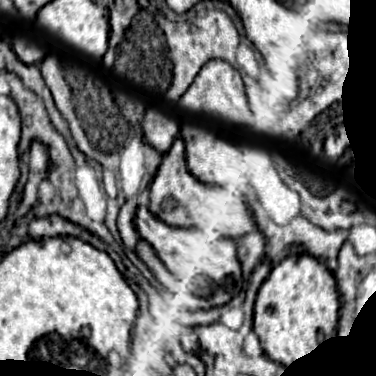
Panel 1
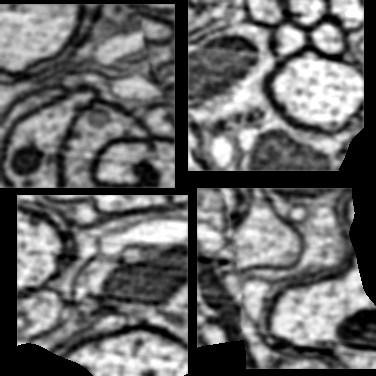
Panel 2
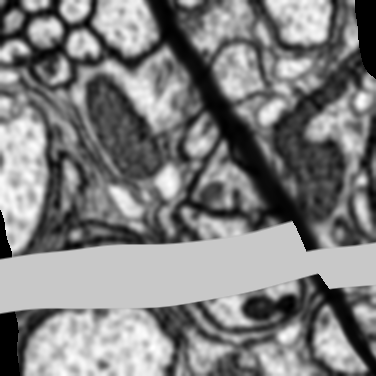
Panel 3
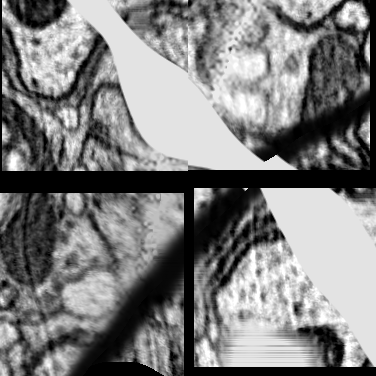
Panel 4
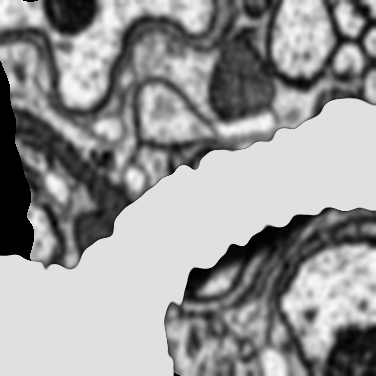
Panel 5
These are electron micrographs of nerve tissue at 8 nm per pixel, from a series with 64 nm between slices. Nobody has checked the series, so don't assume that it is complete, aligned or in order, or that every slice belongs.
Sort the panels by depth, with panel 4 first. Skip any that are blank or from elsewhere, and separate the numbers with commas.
4, 5, 1, 3, 2

